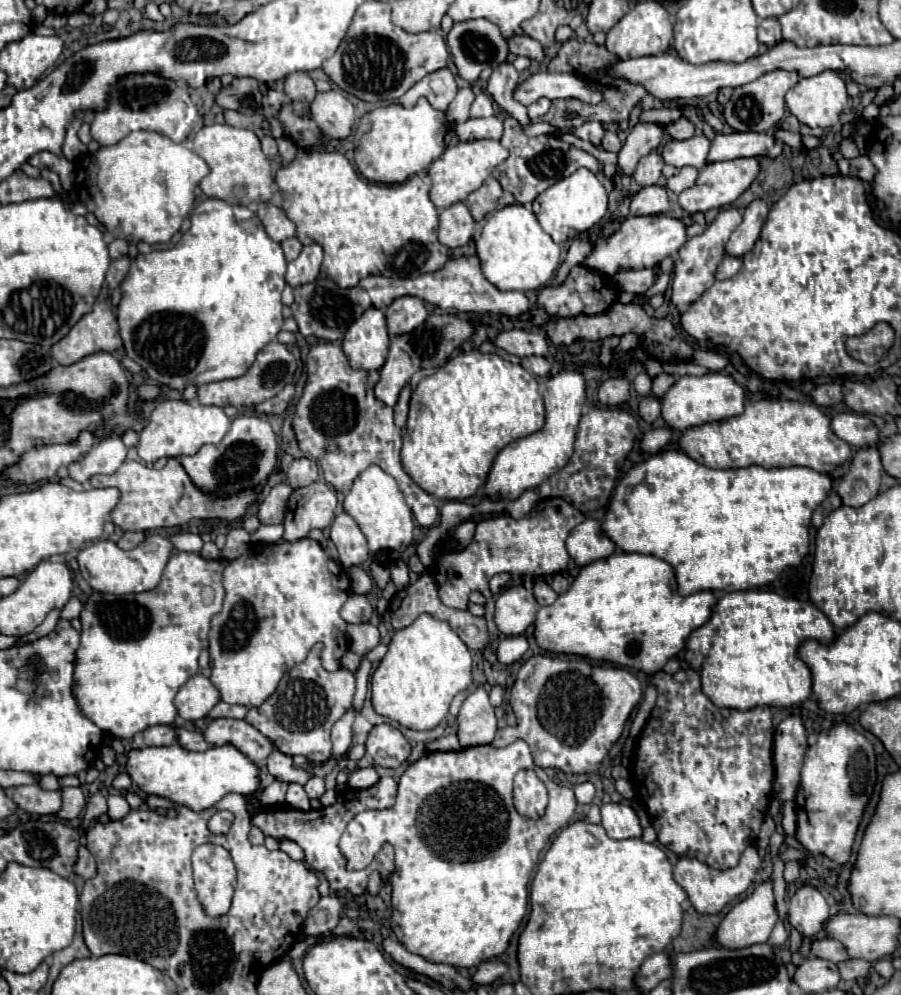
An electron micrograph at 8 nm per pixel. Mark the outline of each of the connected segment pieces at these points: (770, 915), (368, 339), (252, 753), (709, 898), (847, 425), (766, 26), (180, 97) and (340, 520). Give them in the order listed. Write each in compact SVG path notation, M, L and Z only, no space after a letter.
M760 884L752 896L738 902L720 922L716 940L724 948L744 948L768 942L778 922L772 884Z
M368 308L344 334L342 348L352 368L362 370L382 368L390 350L384 314L378 308Z
M216 718L208 724L204 738L212 746L234 746L244 752L252 762L266 760L274 752L274 744L262 736L246 720L236 718Z
M748 846L740 858L740 864L728 870L714 870L708 864L700 862L698 858L688 858L682 856L674 868L674 880L686 890L690 902L694 904L694 908L702 914L716 914L720 912L728 902L732 902L734 898L742 896L754 882L754 876L760 868L760 856L756 852L756 846Z
M842 412L832 418L832 430L836 436L856 448L876 446L880 442L880 430L874 426L868 414Z
M766 18L766 20L760 20L760 26L758 26L758 40L766 46L776 46L782 36L780 36L780 24L776 18Z
M142 72L118 78L118 82L112 86L108 94L106 108L94 112L90 134L100 146L118 144L124 136L128 136L128 132L134 130L154 130L166 134L174 142L182 142L194 130L196 120L198 120L198 110L190 102L186 84L172 82L164 78L160 72Z
M340 512L330 530L330 538L340 552L340 564L344 568L362 564L368 558L368 546L362 530L348 512Z

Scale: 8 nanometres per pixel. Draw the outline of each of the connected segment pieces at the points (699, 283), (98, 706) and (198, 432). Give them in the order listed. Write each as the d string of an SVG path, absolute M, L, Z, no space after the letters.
M738 208L722 210L700 236L688 238L686 244L680 248L678 260L674 264L674 276L672 276L672 304L676 306L678 312L686 312L690 304L696 302L700 294L714 284L714 270L724 258L724 244L728 242L730 234L740 226L740 220L742 220L742 212Z
M178 552L174 554L162 574L160 584L154 590L126 596L112 596L94 592L84 604L80 614L82 640L76 652L74 668L74 694L80 710L104 732L116 738L132 738L136 732L156 724L174 724L176 706L174 696L180 686L192 678L198 668L198 656L208 646L210 620L222 608L224 586L222 586L224 562L206 560L200 554Z
M164 400L160 402L154 412L150 414L144 430L140 432L138 440L138 456L144 462L156 462L158 458L166 456L184 456L196 454L204 444L218 444L230 430L230 418L224 414L220 406L204 406L200 402L186 402L186 400Z

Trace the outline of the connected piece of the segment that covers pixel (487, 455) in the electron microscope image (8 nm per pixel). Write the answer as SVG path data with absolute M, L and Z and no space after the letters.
M478 350L466 352L466 354L458 354L456 358L450 358L442 368L438 368L438 372L434 372L432 376L426 376L420 380L418 388L412 392L412 400L410 400L410 414L408 414L408 424L406 424L406 434L404 434L404 444L402 444L402 466L406 470L406 474L428 494L442 498L442 500L466 500L470 496L474 496L480 488L484 488L488 472L492 470L492 462L496 458L496 454L508 446L510 442L524 438L532 432L538 432L544 426L544 400L538 392L538 382L536 378L524 370L520 364L510 364L504 358L500 358L498 354L482 354Z

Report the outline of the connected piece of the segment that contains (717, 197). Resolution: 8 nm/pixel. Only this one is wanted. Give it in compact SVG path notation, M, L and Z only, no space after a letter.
M738 158L738 160L728 160L728 162L712 162L708 166L704 166L698 174L698 180L692 188L684 190L678 196L680 206L686 212L706 212L712 208L720 208L726 204L732 204L756 178L758 174L758 162L756 158Z

